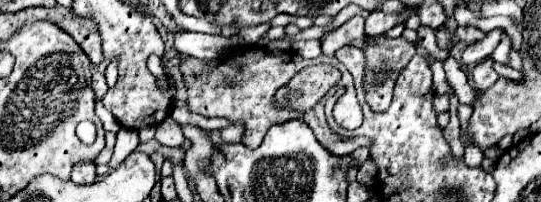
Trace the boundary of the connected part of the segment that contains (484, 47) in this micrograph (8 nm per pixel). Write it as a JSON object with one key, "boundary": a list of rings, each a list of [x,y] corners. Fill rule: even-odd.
{"boundary":[[[496,28],[496,30],[488,32],[480,42],[470,44],[470,46],[464,50],[464,54],[462,54],[462,62],[468,64],[468,66],[472,66],[472,64],[478,64],[478,62],[482,62],[484,58],[488,58],[488,56],[494,52],[494,48],[500,44],[502,34],[504,34],[504,30],[502,30],[502,28]]]}

